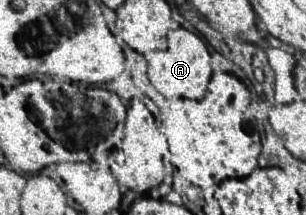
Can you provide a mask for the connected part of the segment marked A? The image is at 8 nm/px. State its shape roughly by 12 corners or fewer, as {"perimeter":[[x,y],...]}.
{"perimeter":[[188,29],[168,33],[148,77],[166,99],[204,97],[212,77],[206,43]]}

